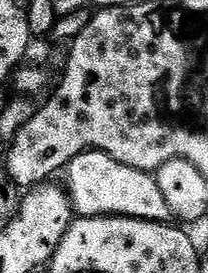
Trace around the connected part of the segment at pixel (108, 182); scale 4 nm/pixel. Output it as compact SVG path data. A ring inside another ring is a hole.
M84 152L75 158L64 168L63 187L69 194L69 201L73 203L74 213L82 216L126 216L132 220L146 220L147 222L159 222L168 224L174 219L171 206L167 206L165 195L159 191L159 182L156 175L143 170L135 170L135 166L127 166L115 158L111 158L105 152Z

